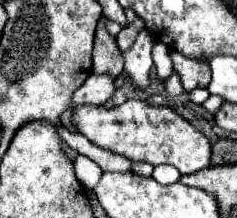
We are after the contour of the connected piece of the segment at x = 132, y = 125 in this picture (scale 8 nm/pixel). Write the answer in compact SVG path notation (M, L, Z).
M130 99L120 107L104 109L104 107L94 107L94 105L84 105L84 109L74 111L74 123L82 135L86 135L92 143L96 143L102 149L110 149L114 153L120 153L128 157L130 161L146 161L152 165L168 163L174 165L182 175L196 173L204 167L210 165L210 141L206 135L196 131L182 115L178 115L170 107L162 105L150 105L146 99Z

